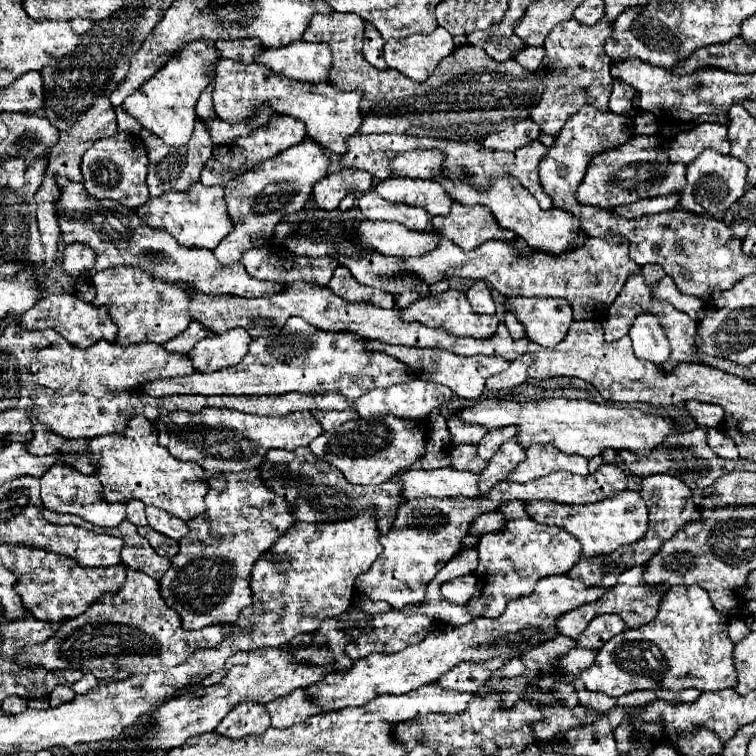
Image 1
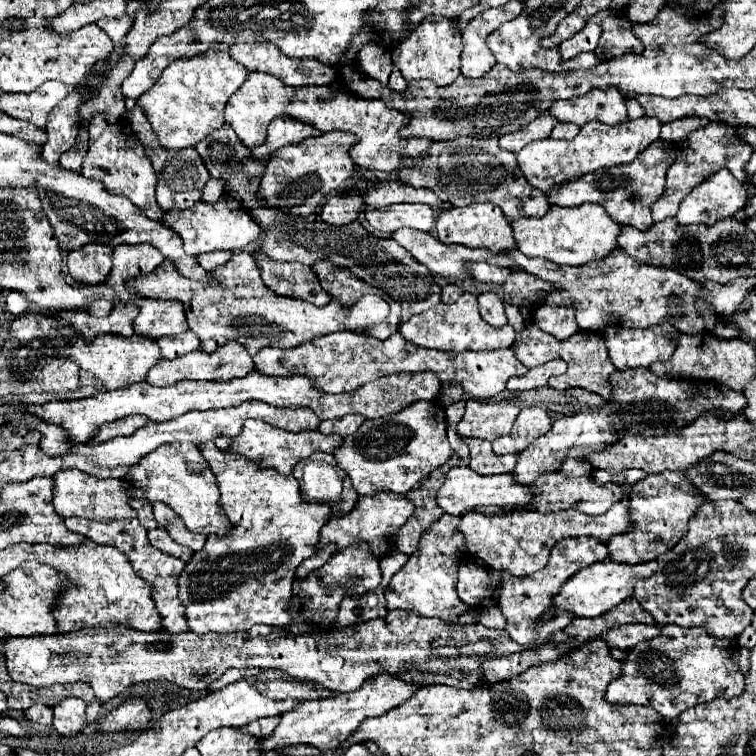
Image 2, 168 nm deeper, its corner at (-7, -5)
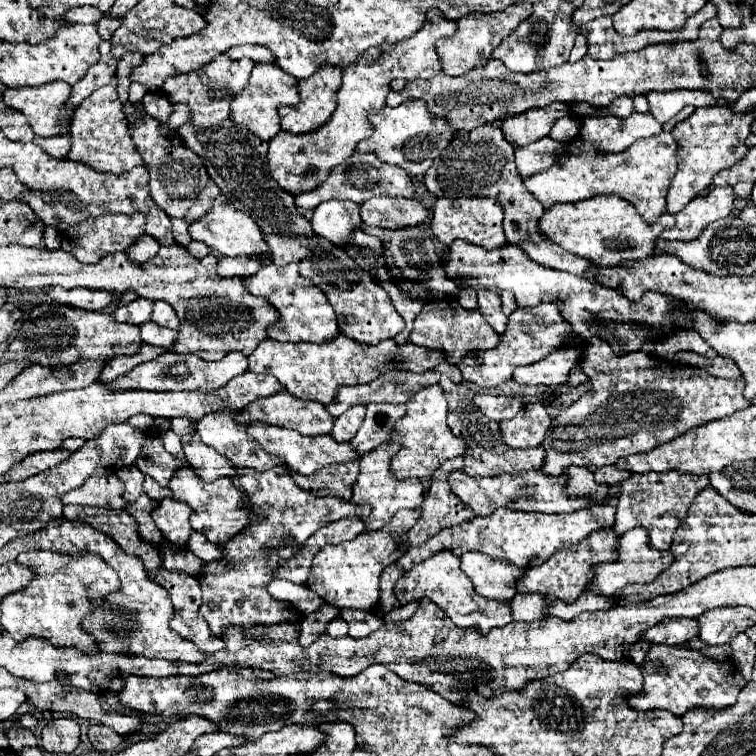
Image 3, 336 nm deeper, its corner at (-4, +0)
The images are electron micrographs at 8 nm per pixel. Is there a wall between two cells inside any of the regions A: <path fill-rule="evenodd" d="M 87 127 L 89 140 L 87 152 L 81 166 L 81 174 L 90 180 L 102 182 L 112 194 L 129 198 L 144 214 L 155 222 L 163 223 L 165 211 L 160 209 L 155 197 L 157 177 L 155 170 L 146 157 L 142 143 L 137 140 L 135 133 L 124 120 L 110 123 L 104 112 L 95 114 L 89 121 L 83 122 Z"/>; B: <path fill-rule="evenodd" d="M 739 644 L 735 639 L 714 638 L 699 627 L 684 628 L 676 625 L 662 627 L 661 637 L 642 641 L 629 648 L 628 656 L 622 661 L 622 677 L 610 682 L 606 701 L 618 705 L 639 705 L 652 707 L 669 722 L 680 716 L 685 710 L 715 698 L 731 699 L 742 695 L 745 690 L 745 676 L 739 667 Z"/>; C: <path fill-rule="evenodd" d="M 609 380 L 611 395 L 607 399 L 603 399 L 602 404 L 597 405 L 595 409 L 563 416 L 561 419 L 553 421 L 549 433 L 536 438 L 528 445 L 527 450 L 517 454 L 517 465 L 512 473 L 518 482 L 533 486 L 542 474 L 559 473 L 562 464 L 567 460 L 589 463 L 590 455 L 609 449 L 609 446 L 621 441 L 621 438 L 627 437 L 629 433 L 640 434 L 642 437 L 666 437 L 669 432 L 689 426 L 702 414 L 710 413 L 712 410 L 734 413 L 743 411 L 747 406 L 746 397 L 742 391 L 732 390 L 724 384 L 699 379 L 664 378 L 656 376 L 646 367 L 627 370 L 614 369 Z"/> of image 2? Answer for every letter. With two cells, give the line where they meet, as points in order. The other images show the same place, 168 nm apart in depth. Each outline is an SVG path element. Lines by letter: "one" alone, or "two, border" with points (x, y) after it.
A: one
B: one
C: one

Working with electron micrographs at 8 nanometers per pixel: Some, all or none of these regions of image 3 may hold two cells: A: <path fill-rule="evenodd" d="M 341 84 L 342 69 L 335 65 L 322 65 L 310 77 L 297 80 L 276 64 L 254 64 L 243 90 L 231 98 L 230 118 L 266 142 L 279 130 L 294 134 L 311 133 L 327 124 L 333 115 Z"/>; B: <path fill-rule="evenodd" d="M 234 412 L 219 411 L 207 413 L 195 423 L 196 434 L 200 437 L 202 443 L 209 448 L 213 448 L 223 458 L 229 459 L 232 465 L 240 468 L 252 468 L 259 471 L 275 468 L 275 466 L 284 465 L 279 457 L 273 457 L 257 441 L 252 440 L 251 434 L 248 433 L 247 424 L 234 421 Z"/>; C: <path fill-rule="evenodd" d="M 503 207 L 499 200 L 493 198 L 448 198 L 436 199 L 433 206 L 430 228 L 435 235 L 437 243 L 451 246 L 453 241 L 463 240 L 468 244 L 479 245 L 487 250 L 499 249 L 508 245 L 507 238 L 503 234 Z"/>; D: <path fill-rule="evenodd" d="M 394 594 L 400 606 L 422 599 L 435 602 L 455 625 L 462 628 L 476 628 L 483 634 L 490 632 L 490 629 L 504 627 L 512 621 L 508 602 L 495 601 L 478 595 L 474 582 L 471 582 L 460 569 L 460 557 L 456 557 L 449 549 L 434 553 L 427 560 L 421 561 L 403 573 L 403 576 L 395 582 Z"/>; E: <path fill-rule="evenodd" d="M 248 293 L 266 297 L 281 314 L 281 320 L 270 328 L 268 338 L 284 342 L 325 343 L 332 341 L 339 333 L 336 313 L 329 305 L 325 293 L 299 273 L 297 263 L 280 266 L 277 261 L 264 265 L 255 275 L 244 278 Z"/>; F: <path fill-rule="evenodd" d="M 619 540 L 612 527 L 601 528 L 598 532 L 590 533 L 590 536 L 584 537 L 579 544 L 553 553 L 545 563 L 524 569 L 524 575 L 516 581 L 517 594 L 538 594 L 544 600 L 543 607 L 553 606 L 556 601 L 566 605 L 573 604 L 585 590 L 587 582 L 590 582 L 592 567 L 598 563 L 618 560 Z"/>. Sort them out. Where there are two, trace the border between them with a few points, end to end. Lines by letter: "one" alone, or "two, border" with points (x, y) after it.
A: two, border (299, 80), (299, 100), (295, 104), (282, 105), (277, 110), (280, 129)
B: one
C: one
D: one
E: one
F: one

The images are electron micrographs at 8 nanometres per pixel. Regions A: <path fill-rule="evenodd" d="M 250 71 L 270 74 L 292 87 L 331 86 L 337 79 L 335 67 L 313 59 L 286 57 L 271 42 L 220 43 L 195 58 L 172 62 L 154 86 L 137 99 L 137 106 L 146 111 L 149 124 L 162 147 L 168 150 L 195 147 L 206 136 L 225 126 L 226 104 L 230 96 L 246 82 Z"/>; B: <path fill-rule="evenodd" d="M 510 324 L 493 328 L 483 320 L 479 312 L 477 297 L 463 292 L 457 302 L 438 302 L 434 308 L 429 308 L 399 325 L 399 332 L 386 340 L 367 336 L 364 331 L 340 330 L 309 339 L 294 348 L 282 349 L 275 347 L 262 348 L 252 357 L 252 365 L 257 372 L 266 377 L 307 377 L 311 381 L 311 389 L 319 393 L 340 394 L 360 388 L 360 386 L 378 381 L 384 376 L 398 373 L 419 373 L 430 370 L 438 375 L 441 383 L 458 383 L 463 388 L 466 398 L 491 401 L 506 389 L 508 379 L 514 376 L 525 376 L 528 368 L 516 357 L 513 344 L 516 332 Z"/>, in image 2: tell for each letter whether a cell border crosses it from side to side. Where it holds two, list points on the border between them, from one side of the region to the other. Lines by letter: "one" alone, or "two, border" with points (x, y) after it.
A: two, border (229, 45), (228, 53), (249, 71)
B: two, border (398, 332), (409, 341), (418, 345), (442, 349), (447, 352), (512, 347)

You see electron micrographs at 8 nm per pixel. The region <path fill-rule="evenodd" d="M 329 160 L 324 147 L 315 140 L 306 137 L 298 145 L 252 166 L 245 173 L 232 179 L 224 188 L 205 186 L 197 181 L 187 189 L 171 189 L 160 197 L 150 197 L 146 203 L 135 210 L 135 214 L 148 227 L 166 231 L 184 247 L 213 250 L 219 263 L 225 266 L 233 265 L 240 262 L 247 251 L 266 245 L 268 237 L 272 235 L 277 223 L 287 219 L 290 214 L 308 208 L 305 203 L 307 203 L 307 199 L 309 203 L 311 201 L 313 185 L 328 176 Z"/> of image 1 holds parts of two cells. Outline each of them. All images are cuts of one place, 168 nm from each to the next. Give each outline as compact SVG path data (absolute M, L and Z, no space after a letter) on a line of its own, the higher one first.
M306 137L298 145L259 162L232 179L224 187L224 200L233 227L213 249L219 263L228 266L240 262L244 253L267 244L277 223L287 219L290 214L307 209L305 203L307 199L309 203L311 201L313 185L328 176L329 160L324 147Z
M197 181L187 189L171 189L160 197L150 197L135 210L135 214L148 227L166 231L184 247L213 250L233 227L226 209L223 187L205 186Z

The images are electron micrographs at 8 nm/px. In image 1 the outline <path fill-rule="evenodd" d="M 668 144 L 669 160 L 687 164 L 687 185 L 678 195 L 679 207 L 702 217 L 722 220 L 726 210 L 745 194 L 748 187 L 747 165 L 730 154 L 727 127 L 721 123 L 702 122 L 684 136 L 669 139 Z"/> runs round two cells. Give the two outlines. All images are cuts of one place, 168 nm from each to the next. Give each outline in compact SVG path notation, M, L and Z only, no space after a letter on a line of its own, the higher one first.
M702 122L691 132L668 141L668 158L672 162L692 163L705 149L730 154L727 127L721 123Z
M705 149L686 167L686 187L678 195L678 204L682 209L702 217L722 220L731 204L745 194L748 187L746 180L747 165L734 154L723 155L715 149Z

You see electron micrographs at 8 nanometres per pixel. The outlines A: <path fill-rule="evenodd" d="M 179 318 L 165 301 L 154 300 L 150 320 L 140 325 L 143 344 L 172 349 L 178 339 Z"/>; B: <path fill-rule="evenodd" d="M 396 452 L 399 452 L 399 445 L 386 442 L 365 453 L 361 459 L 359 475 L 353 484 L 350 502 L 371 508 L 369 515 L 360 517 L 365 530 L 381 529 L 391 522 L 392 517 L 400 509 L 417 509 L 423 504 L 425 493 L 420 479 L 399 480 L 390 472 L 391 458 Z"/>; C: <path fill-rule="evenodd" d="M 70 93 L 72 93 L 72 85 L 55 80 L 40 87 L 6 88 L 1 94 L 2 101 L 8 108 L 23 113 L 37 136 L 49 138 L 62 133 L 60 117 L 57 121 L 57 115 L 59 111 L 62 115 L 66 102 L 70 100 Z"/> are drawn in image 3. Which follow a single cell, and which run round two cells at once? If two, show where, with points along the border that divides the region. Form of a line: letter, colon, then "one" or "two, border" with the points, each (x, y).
A: two, border (149, 320), (161, 326), (177, 330)
B: one
C: one

